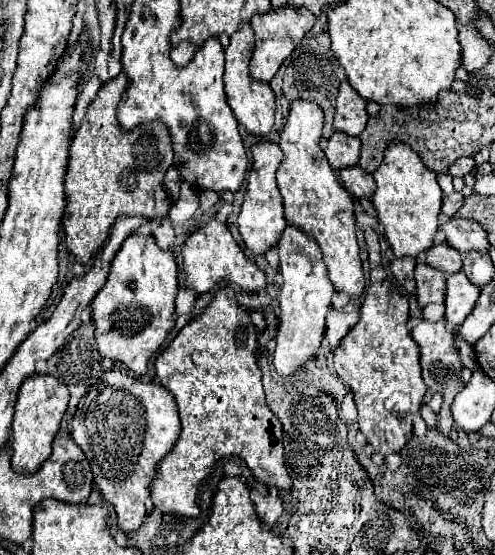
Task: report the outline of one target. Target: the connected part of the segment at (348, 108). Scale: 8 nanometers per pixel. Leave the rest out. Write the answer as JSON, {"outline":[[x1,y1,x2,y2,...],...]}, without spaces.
{"outline":[[343,81,335,105,335,131,359,135,365,129,367,119,369,117,365,111,365,99,349,85,349,81]]}

